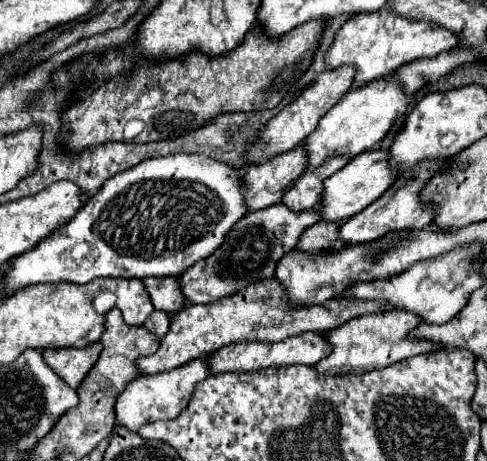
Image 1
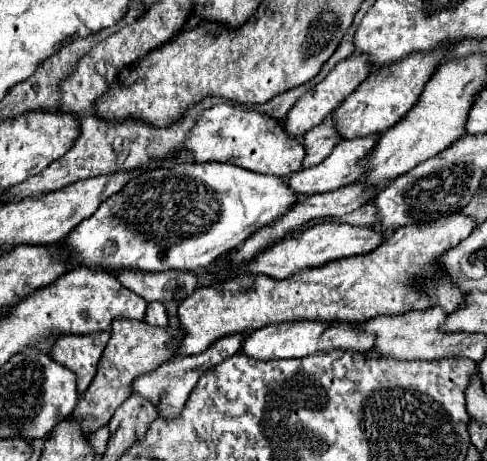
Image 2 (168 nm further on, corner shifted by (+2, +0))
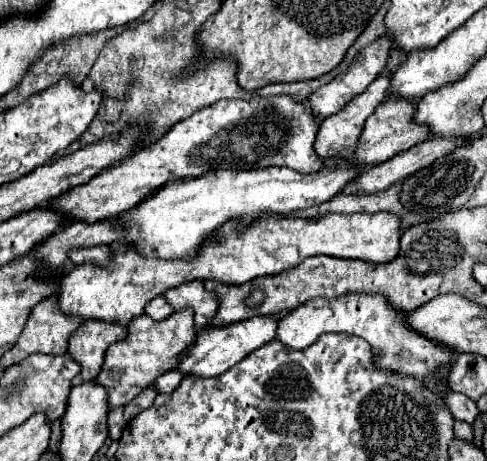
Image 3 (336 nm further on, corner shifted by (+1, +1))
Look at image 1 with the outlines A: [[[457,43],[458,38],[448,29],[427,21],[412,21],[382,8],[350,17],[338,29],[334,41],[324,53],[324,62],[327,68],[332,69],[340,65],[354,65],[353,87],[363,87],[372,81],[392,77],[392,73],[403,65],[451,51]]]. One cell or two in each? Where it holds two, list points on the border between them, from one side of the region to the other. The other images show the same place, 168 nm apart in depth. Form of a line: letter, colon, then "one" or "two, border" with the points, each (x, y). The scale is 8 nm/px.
A: one

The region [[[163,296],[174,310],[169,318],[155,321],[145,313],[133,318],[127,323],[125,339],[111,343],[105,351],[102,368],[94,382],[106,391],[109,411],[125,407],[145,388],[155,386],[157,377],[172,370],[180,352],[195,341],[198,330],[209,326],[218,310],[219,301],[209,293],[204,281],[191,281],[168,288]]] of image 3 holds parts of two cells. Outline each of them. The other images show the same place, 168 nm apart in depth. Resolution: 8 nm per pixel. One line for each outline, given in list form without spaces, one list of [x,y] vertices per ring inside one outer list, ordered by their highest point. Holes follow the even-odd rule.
[[[191,281],[168,288],[163,296],[174,312],[178,312],[178,309],[189,308],[194,313],[197,330],[208,327],[210,320],[218,310],[219,301],[215,295],[209,293],[204,281]]]
[[[189,308],[173,311],[169,318],[160,321],[152,320],[144,313],[130,320],[126,328],[125,339],[111,343],[105,351],[102,368],[94,380],[95,384],[106,391],[109,411],[125,407],[145,388],[155,386],[157,377],[172,370],[180,352],[195,341],[198,334],[194,313]]]

